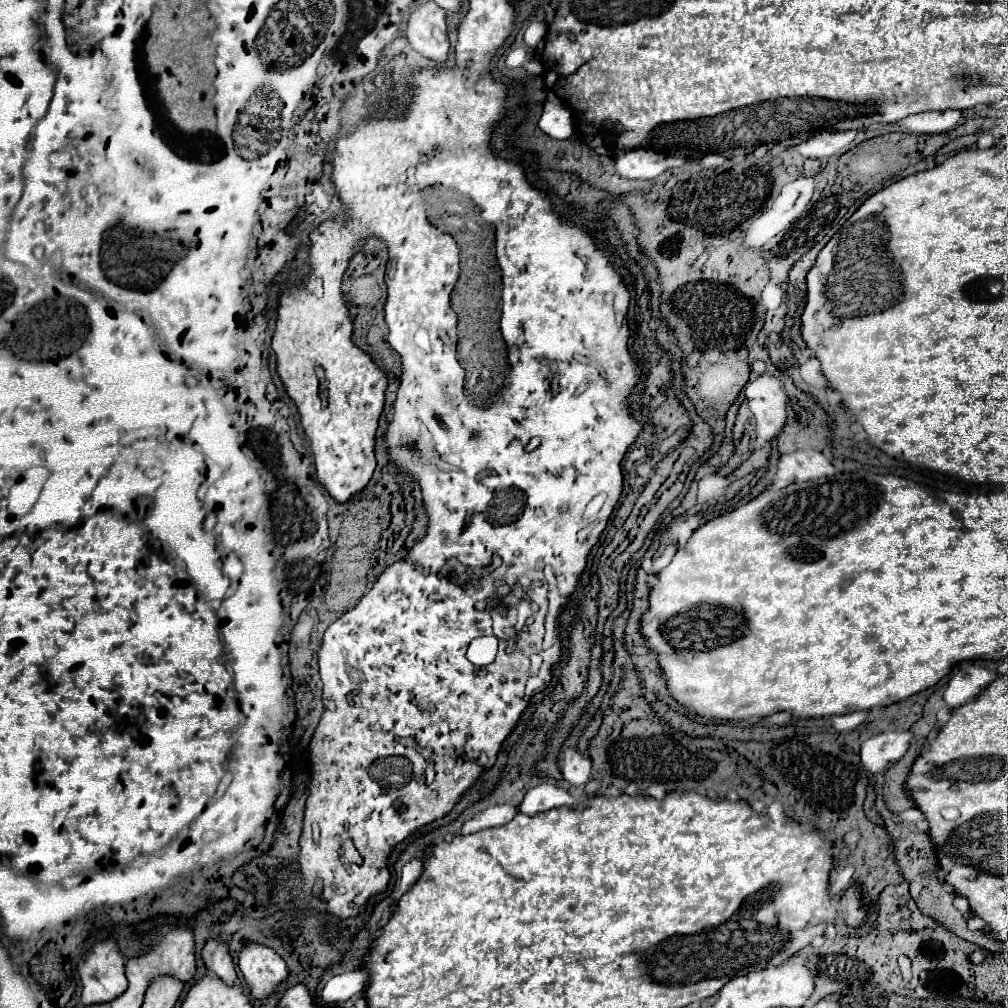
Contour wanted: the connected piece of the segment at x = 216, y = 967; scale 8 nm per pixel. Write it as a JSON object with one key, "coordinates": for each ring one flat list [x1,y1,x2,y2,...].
{"coordinates":[[209,940,201,952,205,968,219,976,225,984,237,984,237,972,233,968,231,956,227,952,227,946,221,944,219,940]]}

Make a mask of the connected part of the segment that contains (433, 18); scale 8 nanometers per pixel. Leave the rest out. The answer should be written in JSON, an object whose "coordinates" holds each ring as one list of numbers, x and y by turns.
{"coordinates":[[427,2,411,14,405,34,411,48,417,50,421,56,441,64,447,62,449,38,445,10,439,8,435,2]]}

